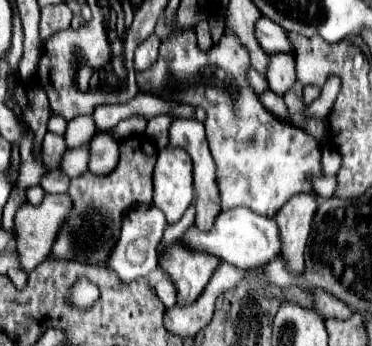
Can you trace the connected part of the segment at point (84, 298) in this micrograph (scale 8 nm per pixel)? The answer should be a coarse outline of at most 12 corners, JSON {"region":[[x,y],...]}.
{"region":[[78,278],[70,288],[70,306],[90,308],[100,290],[88,278]]}

